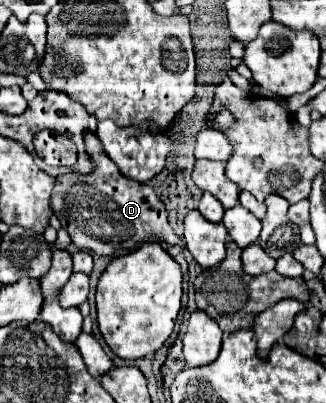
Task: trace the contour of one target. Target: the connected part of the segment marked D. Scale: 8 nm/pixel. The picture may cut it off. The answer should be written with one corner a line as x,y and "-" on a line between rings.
84,132
86,152
90,162
94,164
92,172
66,172
56,178
56,186
52,190
52,210
60,218
62,228
68,230
72,242
78,250
90,250
100,256
112,256
118,252
130,252
140,242
168,242
176,244
184,250
184,240
174,234
168,224
166,208
154,194
150,184
142,184
130,180
116,170
116,164
104,154
100,140
94,132

